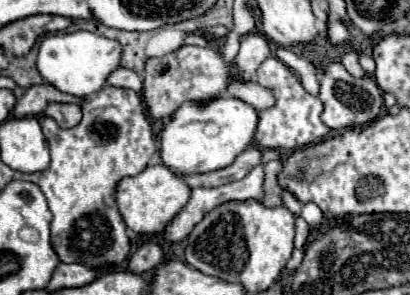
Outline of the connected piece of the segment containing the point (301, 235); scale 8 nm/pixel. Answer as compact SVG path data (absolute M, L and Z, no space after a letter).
M298 216L298 218L296 218L296 240L294 240L294 246L302 250L304 244L306 244L308 234L310 234L310 226L308 226L308 222L302 220L302 218Z

